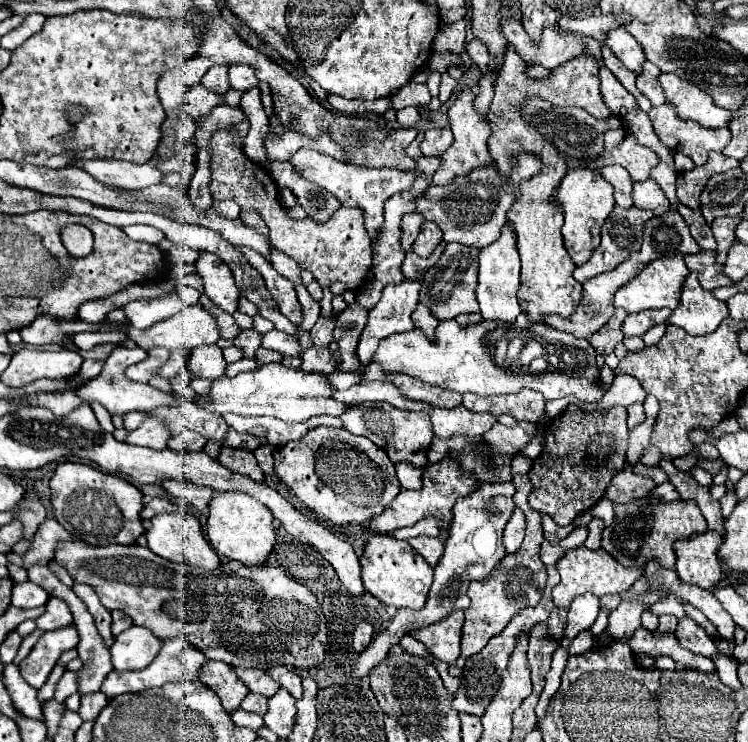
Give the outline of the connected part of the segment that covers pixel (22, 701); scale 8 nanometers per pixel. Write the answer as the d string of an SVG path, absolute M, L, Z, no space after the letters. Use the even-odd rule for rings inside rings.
M6 664L4 668L4 684L10 692L10 698L14 706L28 718L42 720L42 706L38 702L38 690L32 688L20 674L20 670L14 664Z

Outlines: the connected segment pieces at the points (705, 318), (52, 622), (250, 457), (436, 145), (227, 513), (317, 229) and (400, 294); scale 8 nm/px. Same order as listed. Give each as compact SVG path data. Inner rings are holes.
M690 272L688 280L684 280L680 304L670 314L668 324L680 326L694 336L702 336L712 334L726 316L726 304L716 300L708 290L702 290L696 272Z
M50 596L46 604L46 612L36 620L36 626L48 632L62 628L66 624L72 624L72 614L68 612L68 604L64 604L64 600L56 600L56 596Z
M222 446L220 456L218 456L218 462L224 464L226 468L230 468L232 472L250 476L256 482L262 482L264 480L264 472L260 470L260 466L258 466L258 462L256 462L256 458L254 458L254 454L250 450Z
M436 128L428 130L420 148L424 156L442 156L444 150L452 144L452 130L450 128Z
M220 492L210 504L206 536L218 554L230 560L240 560L246 566L260 566L276 544L272 522L272 512L268 512L268 508L264 508L264 504L260 504L256 498L242 492Z
M232 128L218 130L210 138L212 152L212 198L214 200L236 200L240 208L256 210L266 226L270 228L270 244L284 254L292 256L300 268L308 268L320 286L330 286L340 280L346 282L350 290L358 288L372 266L372 242L364 228L360 208L340 208L326 224L316 224L310 218L292 220L286 216L286 208L280 202L278 188L264 166L254 164L242 154L242 148L234 148Z
M418 276L416 280L410 280L410 278L404 278L400 284L388 284L382 292L382 298L380 302L370 310L368 314L368 324L364 328L364 332L360 334L360 342L358 342L358 358L360 358L360 364L368 364L372 362L374 358L374 352L378 348L378 342L386 336L392 336L392 334L398 334L398 332L408 332L414 328L414 320L412 320L412 312L416 310L418 306L418 296L420 296L420 286L422 286L422 276Z

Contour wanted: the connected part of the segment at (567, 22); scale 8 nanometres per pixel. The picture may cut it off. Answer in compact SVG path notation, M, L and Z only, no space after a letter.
M562 16L558 24L562 28L566 28L566 30L580 32L580 34L592 36L598 42L602 42L608 30L620 28L628 20L630 20L628 16L588 16L588 18L568 18L568 16Z

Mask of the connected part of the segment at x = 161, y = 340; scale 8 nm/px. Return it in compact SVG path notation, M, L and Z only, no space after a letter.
M194 304L194 306L188 306L184 308L182 312L178 312L176 316L168 318L166 322L158 322L146 330L140 330L140 328L134 328L132 324L120 324L118 326L120 332L126 334L126 338L130 342L134 342L136 346L140 346L142 350L150 350L154 346L164 346L168 350L194 350L198 346L206 346L206 344L216 344L218 342L218 328L216 328L216 322L214 318L200 306L200 304Z

